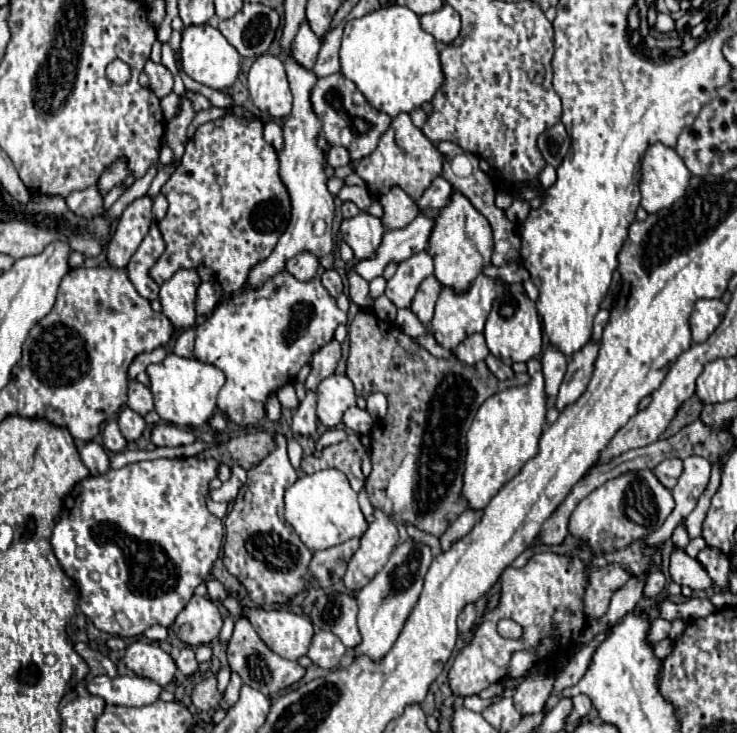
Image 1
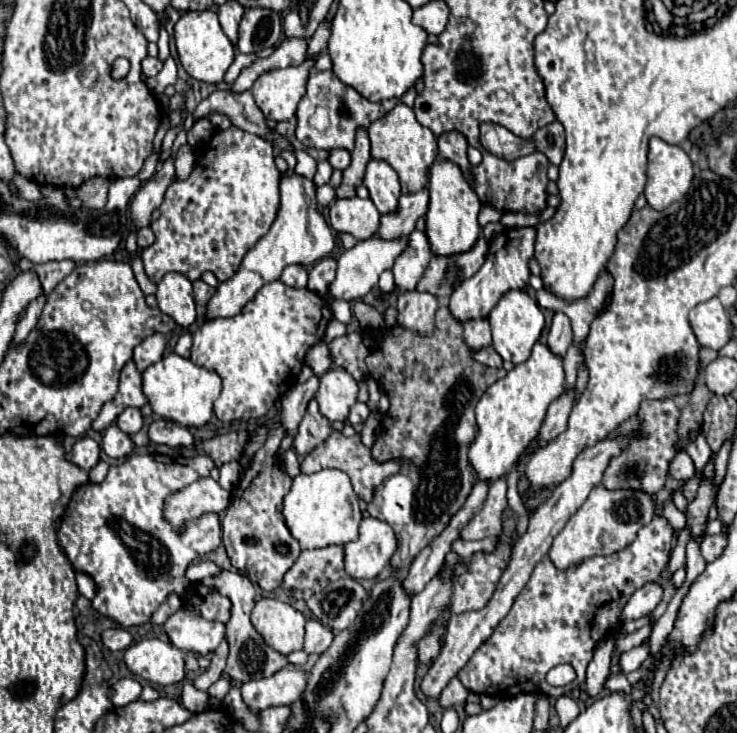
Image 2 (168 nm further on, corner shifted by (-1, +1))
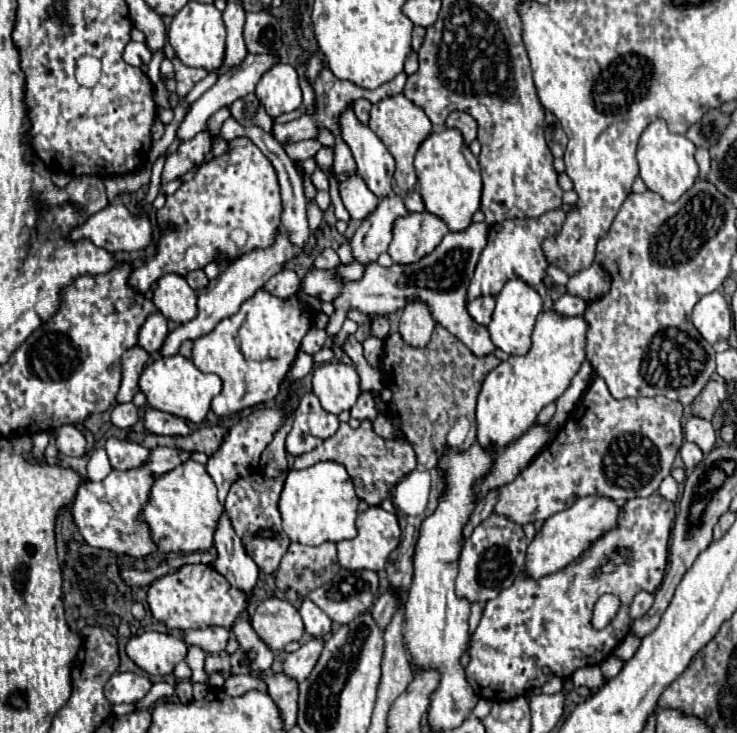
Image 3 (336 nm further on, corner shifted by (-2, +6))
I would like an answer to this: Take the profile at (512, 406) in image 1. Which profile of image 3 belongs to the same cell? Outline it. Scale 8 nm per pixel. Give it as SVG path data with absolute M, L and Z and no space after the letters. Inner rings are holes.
M553 311L541 313L537 317L535 329L533 329L533 345L529 353L521 357L511 355L507 361L499 363L499 367L495 367L483 381L483 387L477 399L477 441L483 449L507 447L511 441L521 437L535 423L539 411L545 405L549 405L551 401L555 401L565 393L571 379L579 371L581 361L585 359L585 333L587 333L587 323L583 321L583 317L559 317Z

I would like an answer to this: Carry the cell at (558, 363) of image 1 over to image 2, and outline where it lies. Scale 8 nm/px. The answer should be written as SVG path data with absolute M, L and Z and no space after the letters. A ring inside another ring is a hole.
M562 312L554 314L550 332L548 332L548 346L552 348L554 354L564 356L568 346L572 344L572 328L570 328L570 318Z

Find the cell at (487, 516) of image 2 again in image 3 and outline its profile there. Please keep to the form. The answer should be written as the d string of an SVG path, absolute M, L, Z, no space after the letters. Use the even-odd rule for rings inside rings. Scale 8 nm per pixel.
M595 377L585 391L581 403L575 407L571 417L557 431L551 447L545 447L525 469L515 477L513 483L499 489L495 513L511 519L513 523L525 525L537 519L547 519L567 509L575 499L585 495L605 495L619 503L633 497L649 497L657 493L659 483L671 473L673 461L683 443L683 405L667 397L635 397L635 399L613 399L601 377Z

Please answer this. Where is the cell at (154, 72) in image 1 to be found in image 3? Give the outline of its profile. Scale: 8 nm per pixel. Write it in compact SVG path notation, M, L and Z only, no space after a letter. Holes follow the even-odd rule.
M131 41L131 43L125 47L125 53L123 53L123 59L125 59L129 65L135 65L135 67L149 65L151 57L153 57L153 51L151 51L145 43L135 43L135 41Z

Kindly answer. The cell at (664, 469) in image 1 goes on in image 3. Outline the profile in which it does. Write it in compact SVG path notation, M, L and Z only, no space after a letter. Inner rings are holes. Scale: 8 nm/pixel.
M685 441L685 443L683 443L683 447L681 447L679 455L681 455L683 463L685 463L687 473L691 473L691 471L697 467L697 463L703 459L701 449L699 449L695 443L689 443L689 441Z

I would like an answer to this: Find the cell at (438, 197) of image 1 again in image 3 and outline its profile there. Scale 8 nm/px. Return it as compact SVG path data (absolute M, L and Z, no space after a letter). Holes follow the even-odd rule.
M399 195L383 197L377 209L361 223L361 227L355 231L351 239L351 249L355 259L365 265L377 261L377 257L385 253L391 243L391 231L395 219L403 215L409 215L403 197Z

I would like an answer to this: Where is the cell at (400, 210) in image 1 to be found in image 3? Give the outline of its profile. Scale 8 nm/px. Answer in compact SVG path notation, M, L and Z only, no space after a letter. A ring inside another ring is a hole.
M349 107L341 119L341 137L351 147L355 163L357 163L357 175L363 177L367 187L377 197L387 197L393 193L393 173L395 173L395 159L387 151L387 147L381 143L381 139L365 125L361 125L353 113L353 107Z

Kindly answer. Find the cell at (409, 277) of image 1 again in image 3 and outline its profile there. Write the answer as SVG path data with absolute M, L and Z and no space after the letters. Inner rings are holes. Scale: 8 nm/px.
M427 211L409 213L407 217L395 221L393 241L387 253L397 265L417 263L419 259L429 255L447 233L449 229L439 217Z

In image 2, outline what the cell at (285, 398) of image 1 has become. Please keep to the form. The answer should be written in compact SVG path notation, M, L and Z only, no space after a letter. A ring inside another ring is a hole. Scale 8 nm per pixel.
M276 424L266 444L254 454L254 460L244 470L238 486L232 490L230 506L222 518L222 542L232 560L232 566L246 574L262 590L272 592L282 584L284 574L294 564L300 552L300 544L286 528L282 516L282 498L288 494L292 478L282 472L278 444L286 430Z

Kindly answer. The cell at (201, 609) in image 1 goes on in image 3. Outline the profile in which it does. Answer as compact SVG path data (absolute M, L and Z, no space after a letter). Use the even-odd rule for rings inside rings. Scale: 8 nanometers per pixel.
M207 627L207 629L187 629L183 631L183 641L187 645L201 647L205 653L221 653L227 645L229 631L223 627Z

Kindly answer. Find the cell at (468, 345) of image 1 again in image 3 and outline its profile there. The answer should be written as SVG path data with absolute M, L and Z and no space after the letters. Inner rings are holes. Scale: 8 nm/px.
M479 297L479 299L475 299L475 301L469 303L467 311L475 319L475 323L487 327L487 323L491 323L493 307L495 307L495 299L493 297Z

